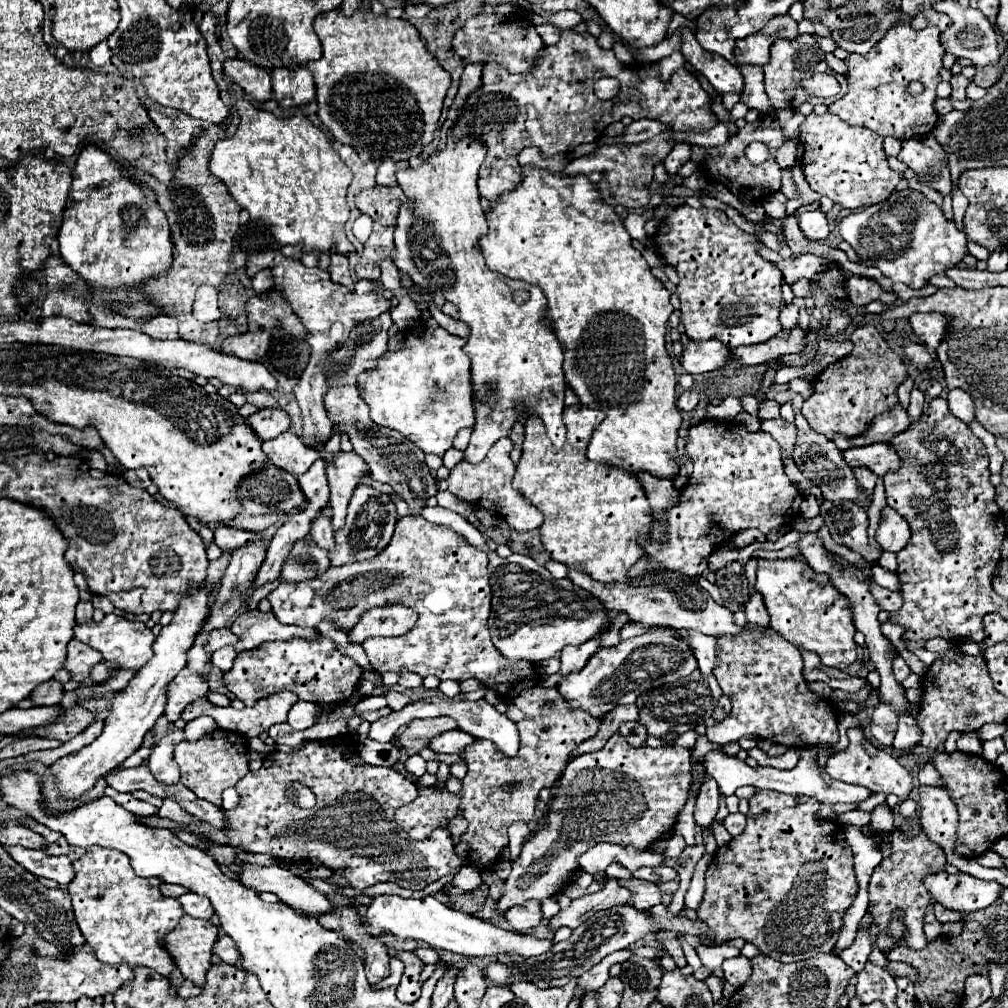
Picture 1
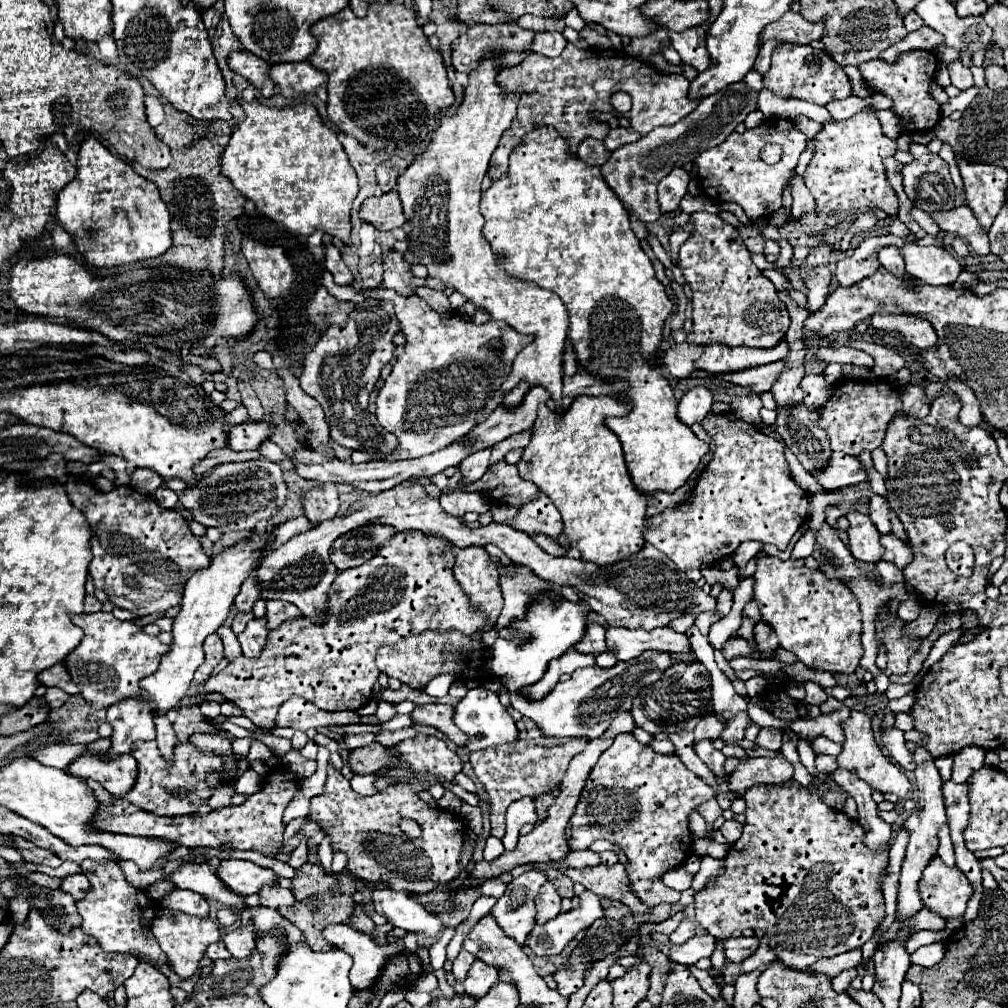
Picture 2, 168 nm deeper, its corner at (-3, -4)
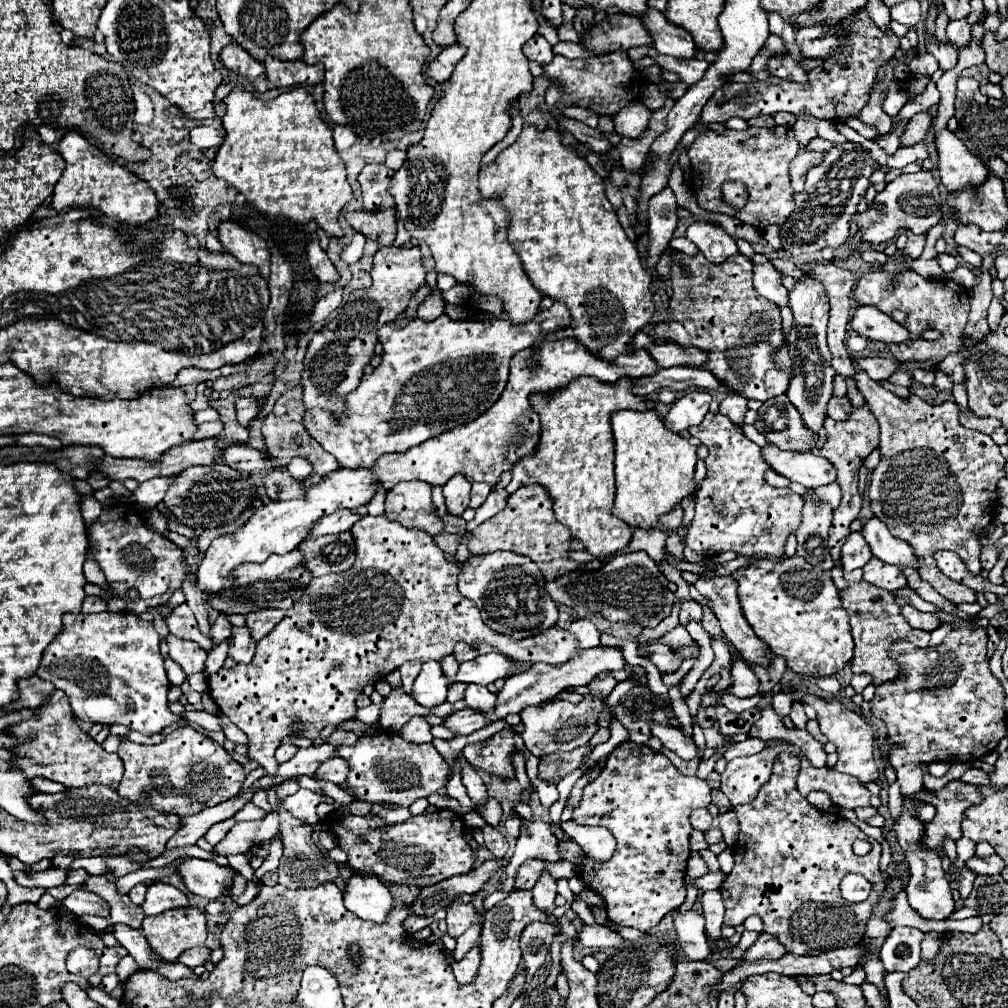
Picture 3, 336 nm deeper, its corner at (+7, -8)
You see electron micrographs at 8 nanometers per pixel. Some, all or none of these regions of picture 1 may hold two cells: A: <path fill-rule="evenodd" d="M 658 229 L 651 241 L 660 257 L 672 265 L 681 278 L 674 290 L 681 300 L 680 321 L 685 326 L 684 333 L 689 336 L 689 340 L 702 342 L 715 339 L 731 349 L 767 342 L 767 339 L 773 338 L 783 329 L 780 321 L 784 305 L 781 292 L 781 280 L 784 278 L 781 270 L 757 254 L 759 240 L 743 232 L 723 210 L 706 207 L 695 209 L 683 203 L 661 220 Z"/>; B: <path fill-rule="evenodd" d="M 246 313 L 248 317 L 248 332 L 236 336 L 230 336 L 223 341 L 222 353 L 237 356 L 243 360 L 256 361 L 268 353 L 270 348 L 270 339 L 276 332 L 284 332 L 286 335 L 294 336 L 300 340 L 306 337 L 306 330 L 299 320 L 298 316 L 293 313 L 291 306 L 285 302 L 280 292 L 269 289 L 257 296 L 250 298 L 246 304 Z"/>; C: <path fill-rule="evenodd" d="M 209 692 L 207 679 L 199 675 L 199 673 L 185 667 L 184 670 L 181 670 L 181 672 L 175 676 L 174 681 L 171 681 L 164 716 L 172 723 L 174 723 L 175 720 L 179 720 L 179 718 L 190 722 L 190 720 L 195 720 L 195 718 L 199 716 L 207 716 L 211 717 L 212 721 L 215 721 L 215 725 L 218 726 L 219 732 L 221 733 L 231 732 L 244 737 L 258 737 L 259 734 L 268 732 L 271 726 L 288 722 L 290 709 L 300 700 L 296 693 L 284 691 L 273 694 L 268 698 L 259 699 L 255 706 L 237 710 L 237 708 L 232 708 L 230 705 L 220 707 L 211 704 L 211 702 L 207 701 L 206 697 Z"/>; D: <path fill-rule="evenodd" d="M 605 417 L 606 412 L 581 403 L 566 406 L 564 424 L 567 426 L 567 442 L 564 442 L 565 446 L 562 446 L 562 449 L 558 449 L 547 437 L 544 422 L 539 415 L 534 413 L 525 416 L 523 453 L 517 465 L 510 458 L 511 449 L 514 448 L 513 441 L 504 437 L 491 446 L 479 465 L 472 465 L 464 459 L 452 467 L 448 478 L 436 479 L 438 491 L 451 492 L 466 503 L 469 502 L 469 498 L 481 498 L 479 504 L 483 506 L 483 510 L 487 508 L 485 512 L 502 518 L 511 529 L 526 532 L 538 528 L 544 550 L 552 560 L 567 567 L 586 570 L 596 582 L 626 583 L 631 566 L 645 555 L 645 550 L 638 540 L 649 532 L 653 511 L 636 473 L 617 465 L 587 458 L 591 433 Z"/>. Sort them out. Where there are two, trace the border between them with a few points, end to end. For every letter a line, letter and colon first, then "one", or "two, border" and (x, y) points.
A: one
B: one
C: two, border (205, 697), (196, 698), (189, 703), (180, 713), (180, 717)
D: two, border (516, 465), (511, 484), (542, 513), (543, 520), (538, 528)

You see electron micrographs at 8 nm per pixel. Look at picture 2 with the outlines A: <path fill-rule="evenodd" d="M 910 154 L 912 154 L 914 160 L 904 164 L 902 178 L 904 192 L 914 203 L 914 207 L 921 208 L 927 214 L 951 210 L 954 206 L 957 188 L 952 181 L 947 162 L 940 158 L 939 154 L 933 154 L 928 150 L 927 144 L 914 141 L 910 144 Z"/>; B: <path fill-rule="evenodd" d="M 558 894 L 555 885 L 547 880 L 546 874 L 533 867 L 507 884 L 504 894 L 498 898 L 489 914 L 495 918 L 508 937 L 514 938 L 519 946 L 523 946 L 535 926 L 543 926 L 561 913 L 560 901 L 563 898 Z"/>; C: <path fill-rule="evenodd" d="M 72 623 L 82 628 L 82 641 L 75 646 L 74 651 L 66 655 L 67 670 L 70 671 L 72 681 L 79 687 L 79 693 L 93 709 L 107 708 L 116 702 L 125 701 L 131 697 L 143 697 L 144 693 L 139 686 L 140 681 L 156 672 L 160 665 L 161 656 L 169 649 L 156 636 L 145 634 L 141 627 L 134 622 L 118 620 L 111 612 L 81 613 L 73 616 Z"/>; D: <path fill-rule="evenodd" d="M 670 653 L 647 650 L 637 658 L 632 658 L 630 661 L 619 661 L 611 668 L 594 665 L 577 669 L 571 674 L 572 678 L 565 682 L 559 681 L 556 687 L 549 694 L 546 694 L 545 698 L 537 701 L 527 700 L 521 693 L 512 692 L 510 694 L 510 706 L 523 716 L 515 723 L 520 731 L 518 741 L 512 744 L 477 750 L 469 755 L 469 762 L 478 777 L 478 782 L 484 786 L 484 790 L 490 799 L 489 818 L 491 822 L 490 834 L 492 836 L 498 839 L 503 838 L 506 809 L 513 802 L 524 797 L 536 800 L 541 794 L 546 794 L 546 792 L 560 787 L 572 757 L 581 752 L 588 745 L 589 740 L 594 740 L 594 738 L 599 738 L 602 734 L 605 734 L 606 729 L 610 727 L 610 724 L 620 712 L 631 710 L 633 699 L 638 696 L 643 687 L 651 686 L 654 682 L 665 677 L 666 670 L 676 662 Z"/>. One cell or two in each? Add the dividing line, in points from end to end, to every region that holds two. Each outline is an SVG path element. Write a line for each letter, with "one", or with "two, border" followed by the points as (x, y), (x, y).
A: one
B: two, border (547, 881), (535, 895), (535, 925)
C: one
D: two, border (523, 717), (530, 717), (547, 736), (580, 737), (587, 741)

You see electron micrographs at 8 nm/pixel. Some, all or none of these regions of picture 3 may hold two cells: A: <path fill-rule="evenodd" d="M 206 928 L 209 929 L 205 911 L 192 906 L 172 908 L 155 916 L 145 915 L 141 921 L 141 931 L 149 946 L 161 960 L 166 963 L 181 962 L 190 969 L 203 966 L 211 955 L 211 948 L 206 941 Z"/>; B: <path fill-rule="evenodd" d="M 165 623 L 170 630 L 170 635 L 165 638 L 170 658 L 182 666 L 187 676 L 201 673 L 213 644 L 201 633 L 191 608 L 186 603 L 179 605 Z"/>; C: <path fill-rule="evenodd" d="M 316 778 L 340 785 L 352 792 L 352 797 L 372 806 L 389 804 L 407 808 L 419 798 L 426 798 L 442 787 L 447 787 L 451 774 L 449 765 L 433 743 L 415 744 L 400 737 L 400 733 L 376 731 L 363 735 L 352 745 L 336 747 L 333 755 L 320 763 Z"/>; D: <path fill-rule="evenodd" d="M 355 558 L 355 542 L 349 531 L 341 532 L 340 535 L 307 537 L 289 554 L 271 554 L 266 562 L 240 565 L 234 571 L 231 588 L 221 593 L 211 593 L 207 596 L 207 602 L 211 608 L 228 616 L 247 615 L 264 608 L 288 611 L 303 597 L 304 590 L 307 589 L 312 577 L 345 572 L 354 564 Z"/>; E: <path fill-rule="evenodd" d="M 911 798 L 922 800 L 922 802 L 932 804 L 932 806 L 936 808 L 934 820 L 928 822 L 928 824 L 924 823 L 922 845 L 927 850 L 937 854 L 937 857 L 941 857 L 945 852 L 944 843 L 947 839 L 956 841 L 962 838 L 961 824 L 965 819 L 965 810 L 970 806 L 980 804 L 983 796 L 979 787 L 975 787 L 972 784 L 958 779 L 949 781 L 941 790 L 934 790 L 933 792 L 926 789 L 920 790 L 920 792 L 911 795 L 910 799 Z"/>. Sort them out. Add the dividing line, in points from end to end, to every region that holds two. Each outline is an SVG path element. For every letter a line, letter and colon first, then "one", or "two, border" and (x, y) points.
A: two, border (207, 944), (186, 949), (177, 958), (178, 960)
B: two, border (170, 634), (195, 641), (206, 653)
C: two, border (332, 756), (341, 757), (348, 766), (347, 775), (338, 784)
D: two, border (299, 547), (300, 562), (313, 576)
E: one

